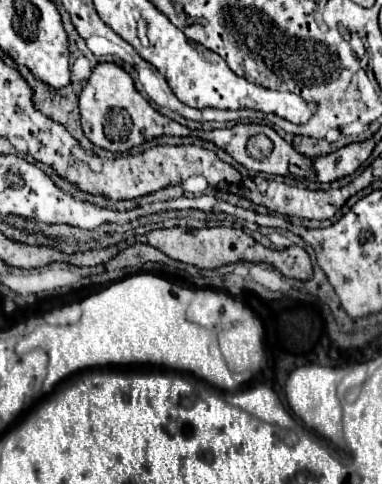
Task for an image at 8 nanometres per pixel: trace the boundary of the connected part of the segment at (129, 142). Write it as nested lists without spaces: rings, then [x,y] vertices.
[[[98,63],[92,69],[92,75],[79,95],[79,112],[82,115],[84,135],[94,145],[108,151],[130,151],[142,141],[163,135],[188,135],[188,127],[152,109],[152,105],[136,91],[132,77],[116,63]]]

